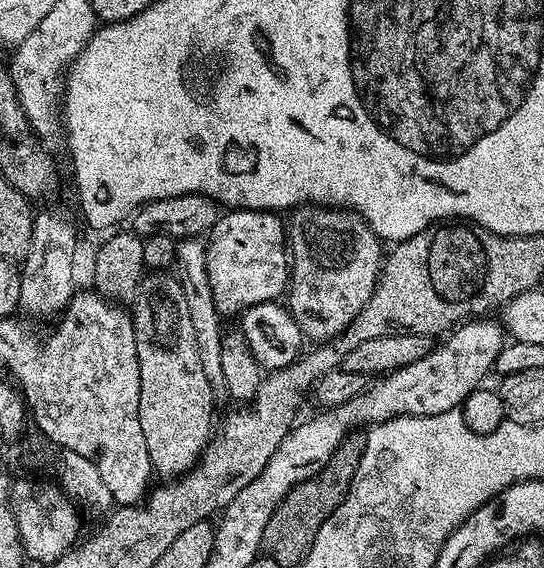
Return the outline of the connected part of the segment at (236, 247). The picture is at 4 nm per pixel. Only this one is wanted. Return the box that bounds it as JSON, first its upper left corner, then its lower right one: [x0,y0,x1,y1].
[206,210,290,317]

